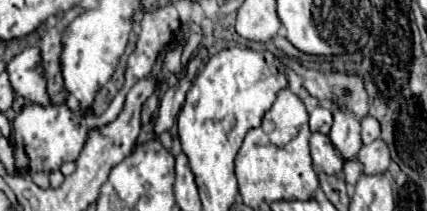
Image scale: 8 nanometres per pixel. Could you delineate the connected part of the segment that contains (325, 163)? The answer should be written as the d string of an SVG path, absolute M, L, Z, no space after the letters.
M313 132L309 146L311 146L313 164L319 170L323 170L325 174L343 174L343 158L325 134Z

